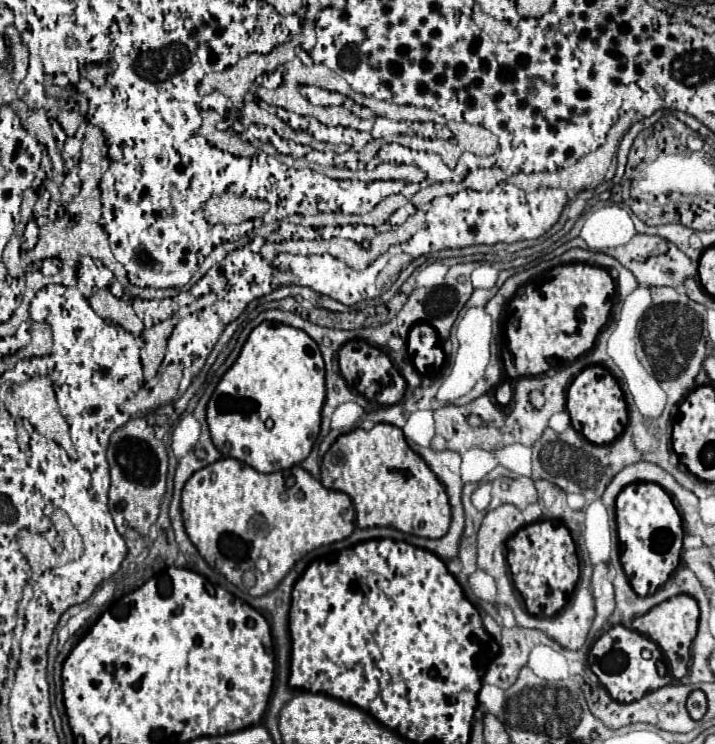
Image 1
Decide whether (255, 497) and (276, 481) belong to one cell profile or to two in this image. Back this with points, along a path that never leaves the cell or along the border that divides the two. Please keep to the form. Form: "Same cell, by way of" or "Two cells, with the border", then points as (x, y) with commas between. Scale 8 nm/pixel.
Same cell, by way of (267, 506)

